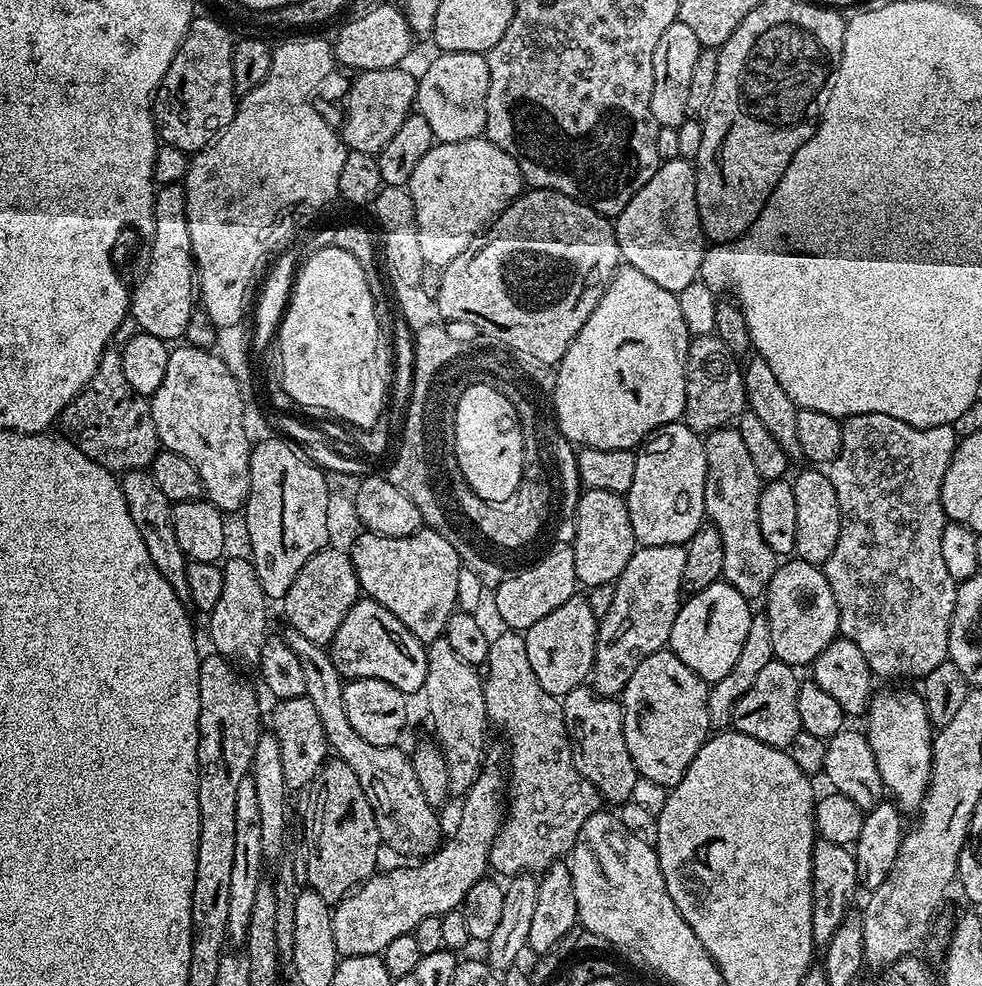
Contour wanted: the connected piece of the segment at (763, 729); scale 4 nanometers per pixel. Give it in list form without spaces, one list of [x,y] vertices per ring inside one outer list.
[[[773,658],[766,662],[766,667],[754,678],[754,686],[738,698],[732,707],[731,727],[750,738],[758,738],[758,742],[766,742],[766,746],[787,750],[794,738],[802,731],[798,718],[798,686],[801,677],[796,676],[797,669],[791,664],[783,664]]]

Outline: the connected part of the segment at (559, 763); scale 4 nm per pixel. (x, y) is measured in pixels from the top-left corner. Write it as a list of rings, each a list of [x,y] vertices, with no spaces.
[[[504,630],[501,633],[501,636],[493,635],[488,645],[488,676],[486,672],[483,677],[484,697],[489,721],[493,725],[504,724],[508,731],[508,748],[512,751],[512,781],[506,784],[506,815],[490,846],[488,867],[493,873],[501,872],[504,878],[511,878],[521,873],[543,874],[551,864],[563,861],[571,853],[578,838],[578,830],[582,830],[582,822],[586,822],[590,814],[601,811],[602,797],[593,784],[588,784],[586,778],[578,774],[578,766],[574,766],[572,743],[566,730],[562,703],[538,686],[530,658],[526,658],[523,635],[516,630]]]

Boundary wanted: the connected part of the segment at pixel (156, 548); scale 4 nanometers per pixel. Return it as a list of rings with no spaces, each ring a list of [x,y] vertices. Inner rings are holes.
[[[135,468],[123,473],[119,477],[120,489],[126,498],[126,507],[130,509],[130,518],[134,521],[134,527],[138,535],[142,537],[142,543],[150,554],[158,574],[174,586],[174,590],[181,598],[187,597],[188,587],[186,586],[186,566],[189,559],[185,556],[182,546],[178,546],[178,534],[174,534],[174,518],[172,517],[172,501],[162,494],[158,482],[154,482],[151,471],[143,468]]]

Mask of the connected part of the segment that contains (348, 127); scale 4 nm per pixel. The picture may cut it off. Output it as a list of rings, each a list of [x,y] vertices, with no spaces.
[[[397,66],[386,70],[366,70],[355,77],[357,80],[342,97],[342,139],[351,151],[373,154],[380,152],[382,146],[394,138],[402,122],[413,115],[418,80],[406,69],[407,67]]]

